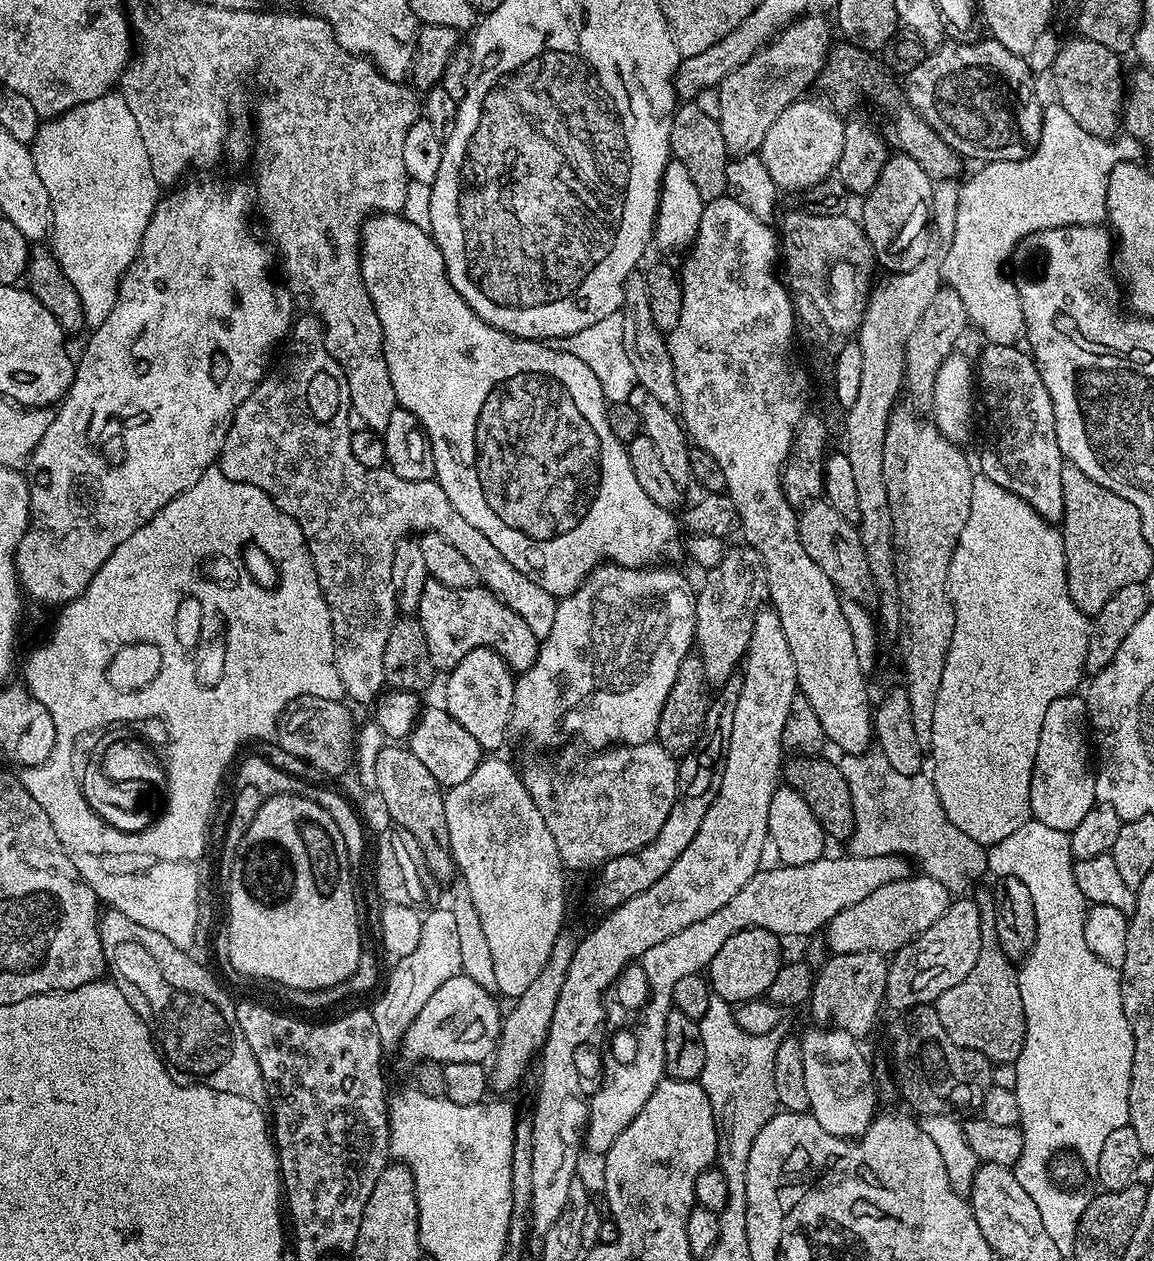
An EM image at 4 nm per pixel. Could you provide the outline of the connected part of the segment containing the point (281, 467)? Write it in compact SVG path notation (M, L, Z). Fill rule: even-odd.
M303 315L293 319L283 345L284 361L265 375L250 398L246 398L246 402L242 402L242 406L238 406L232 416L230 430L218 457L218 467L228 480L258 486L275 502L278 510L290 514L298 522L314 562L326 606L330 610L334 662L344 687L344 696L353 705L371 705L385 691L382 654L386 650L386 638L390 638L392 623L398 615L392 585L394 548L409 534L436 532L446 537L450 546L458 546L470 566L474 566L483 587L491 590L506 606L510 606L518 618L523 618L526 626L530 626L536 636L548 636L554 627L557 597L542 590L542 586L534 586L526 574L514 570L514 566L510 566L510 562L498 554L490 538L486 538L482 530L470 526L470 522L466 522L466 518L454 510L450 498L446 498L446 490L442 490L436 479L406 482L406 478L398 478L398 474L394 474L387 466L367 468L358 462L358 458L354 458L350 450L352 431L348 425L348 413L352 403L350 386L346 386L346 374L326 350L324 327L318 317Z

